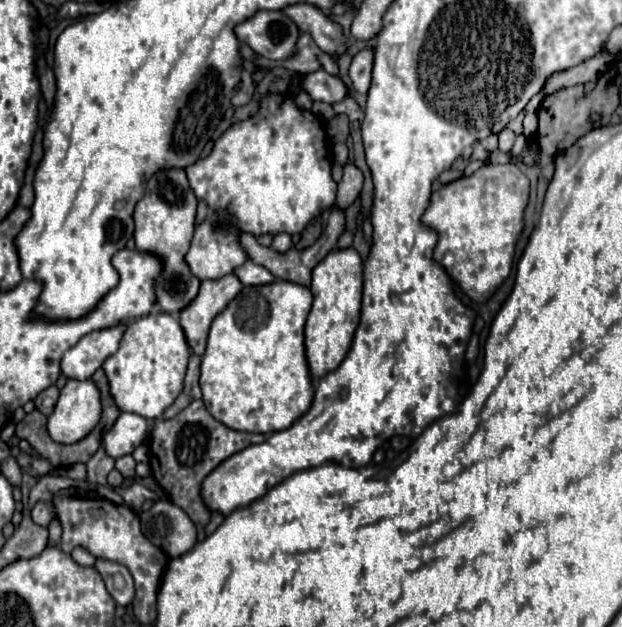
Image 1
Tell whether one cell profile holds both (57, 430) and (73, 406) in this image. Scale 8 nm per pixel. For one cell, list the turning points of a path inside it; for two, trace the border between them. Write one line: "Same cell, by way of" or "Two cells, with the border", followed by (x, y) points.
Same cell, by way of (73, 423)

